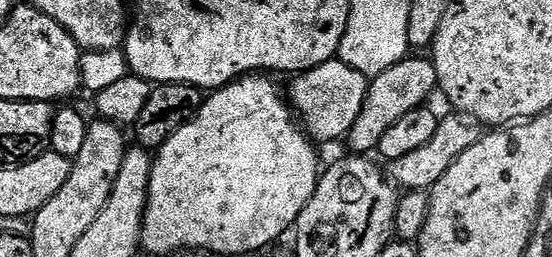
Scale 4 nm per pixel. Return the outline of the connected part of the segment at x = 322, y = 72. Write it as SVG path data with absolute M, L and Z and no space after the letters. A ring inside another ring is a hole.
M335 57L324 61L319 67L295 74L288 87L288 99L300 120L307 136L315 144L334 143L337 139L345 140L349 136L352 125L356 125L356 117L364 109L366 94L370 88L370 79L364 73L344 65Z

